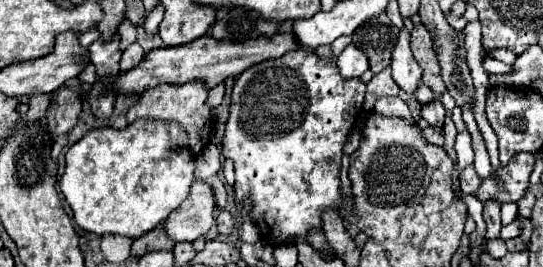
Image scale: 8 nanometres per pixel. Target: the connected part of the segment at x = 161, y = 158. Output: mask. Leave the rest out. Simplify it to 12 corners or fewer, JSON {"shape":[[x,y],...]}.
{"shape":[[177,122],[89,130],[59,182],[79,228],[139,238],[189,196]]}

